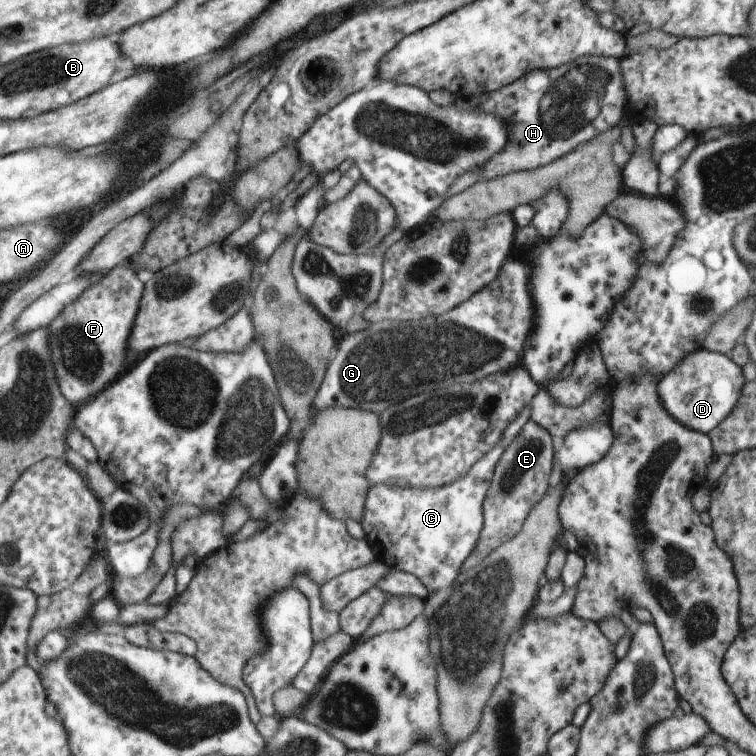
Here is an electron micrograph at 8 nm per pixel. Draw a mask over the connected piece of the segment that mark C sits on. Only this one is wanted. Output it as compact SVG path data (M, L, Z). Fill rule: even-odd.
M527 404L515 420L505 426L500 442L451 484L439 488L401 488L375 484L369 488L363 516L358 524L363 528L364 541L374 552L374 559L383 562L389 570L413 574L430 594L452 585L461 574L461 566L477 545L477 536L484 523L481 502L484 502L485 494L488 493L496 463L503 450L519 434L521 426L530 419L529 414L531 408Z

